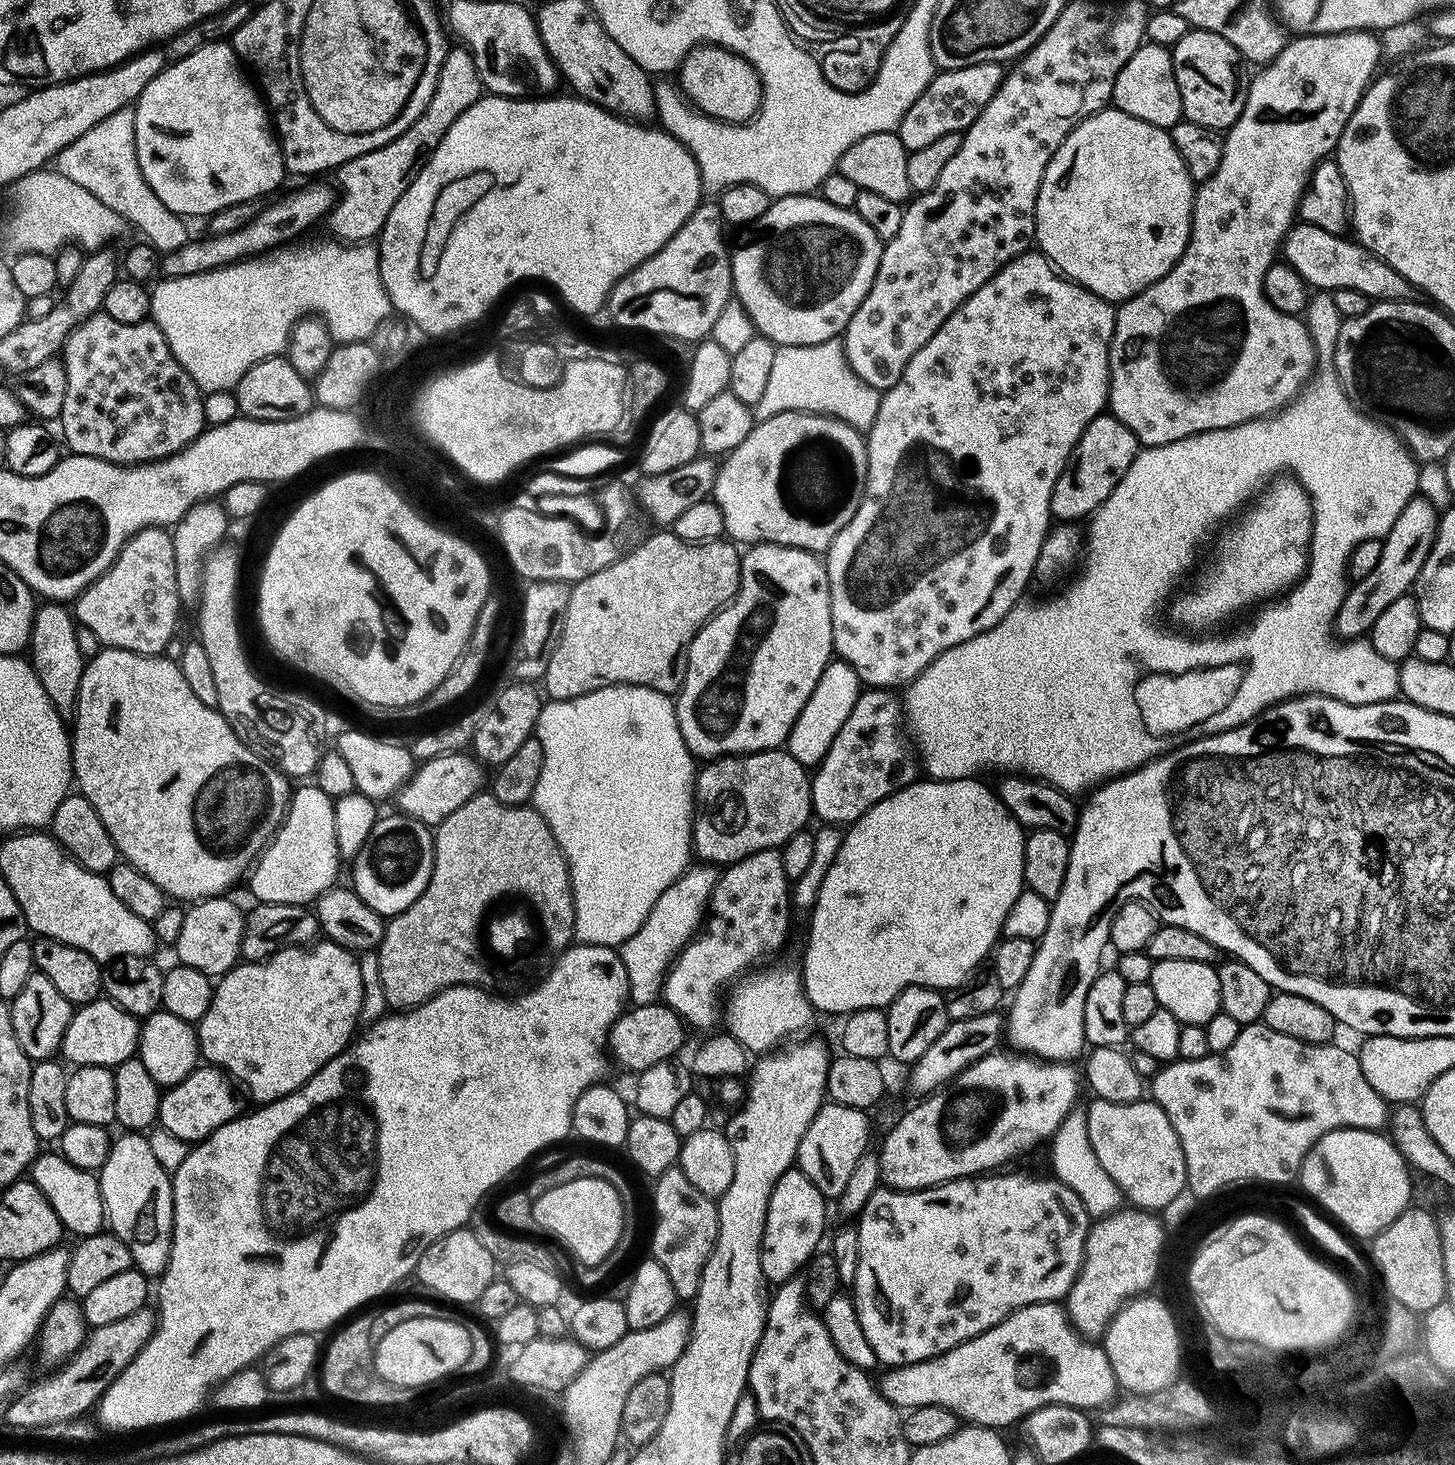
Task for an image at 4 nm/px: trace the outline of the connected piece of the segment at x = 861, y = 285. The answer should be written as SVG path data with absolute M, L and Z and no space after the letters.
M809 194L807 196L782 196L773 199L768 205L766 214L758 221L760 237L753 244L748 244L745 248L740 248L731 253L732 257L732 291L735 299L745 308L748 316L752 319L752 327L757 333L770 339L777 346L814 346L818 342L835 340L843 333L844 327L850 322L852 315L858 310L858 306L866 298L866 294L872 288L872 283L876 277L876 271L880 265L880 254L882 251L882 241L874 230L870 230L867 222L862 222L858 213L850 208L842 206L830 206L824 197L819 194Z

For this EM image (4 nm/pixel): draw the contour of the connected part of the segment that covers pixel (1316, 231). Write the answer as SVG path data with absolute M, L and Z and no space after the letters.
M1293 223L1292 229L1284 237L1282 245L1283 263L1289 264L1308 284L1309 289L1321 288L1324 294L1336 291L1358 290L1369 301L1416 300L1418 290L1394 266L1378 258L1369 248L1364 248L1355 239L1341 234L1335 236L1313 224Z

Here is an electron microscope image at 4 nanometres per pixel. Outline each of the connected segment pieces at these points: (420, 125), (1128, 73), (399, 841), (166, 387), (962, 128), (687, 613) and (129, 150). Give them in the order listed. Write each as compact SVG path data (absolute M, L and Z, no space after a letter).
M463 46L449 47L440 67L436 89L424 113L397 140L390 141L378 150L370 150L370 154L362 154L341 164L335 173L336 180L340 183L340 201L327 217L333 234L340 240L375 241L384 228L386 218L390 218L390 210L394 210L394 202L398 202L398 198L402 198L407 190L410 173L417 167L418 161L438 146L446 130L450 130L452 123L466 109L474 106L481 95L478 66L474 66L472 53Z
M1145 42L1138 50L1134 50L1130 62L1122 66L1114 82L1111 103L1128 116L1165 130L1170 130L1179 124L1184 114L1184 107L1174 74L1171 51L1151 42Z
M381 815L376 819L362 850L358 850L350 864L352 891L360 895L370 910L385 918L397 916L406 910L406 906L410 906L410 902L414 902L414 898L426 890L426 882L430 882L434 866L433 829L413 816L395 815Z
M101 310L69 334L62 359L66 370L66 402L62 402L58 425L64 431L63 443L66 448L68 443L69 453L135 466L181 452L206 427L200 385L174 358L162 330L151 319L137 324L118 322Z
M994 62L937 71L926 86L926 90L918 94L916 101L908 107L906 114L900 120L898 135L902 146L906 146L909 152L917 152L922 150L922 146L930 146L930 142L942 138L942 134L967 132L970 125L978 118L978 114L982 114L990 98L994 98L1005 75L1005 65Z
M656 530L656 533L649 535L646 539L638 545L637 548L631 549L623 555L621 555L620 559L616 560L610 566L606 566L602 570L598 570L594 574L590 574L584 580L577 580L575 583L571 585L572 593L570 594L570 602L566 606L566 614L564 615L564 626L560 629L560 638L556 641L556 646L552 650L552 657L550 658L550 662L546 666L546 674L544 675L544 679L542 681L542 688L545 693L553 700L569 700L570 698L578 698L582 694L590 694L594 690L598 690L599 688L605 688L606 686L610 686L611 684L637 684L638 686L646 686L647 688L653 688L654 690L658 690L659 692L666 692L669 694L675 693L677 689L680 687L681 677L678 675L678 668L676 672L676 659L683 657L685 655L686 649L689 644L691 644L692 639L696 637L698 634L698 630L701 626L705 624L705 622L710 619L716 612L719 612L724 605L730 603L736 597L736 591L738 590L738 586L740 585L740 557L742 555L741 549L737 547L735 543L729 542L727 539L721 538L719 540L707 540L706 542L702 542L701 544L691 544L690 542L686 542L682 538L678 538L675 532L671 530Z
M129 106L110 114L109 117L102 119L92 129L86 131L80 138L72 144L66 146L54 160L55 167L62 175L68 176L80 186L94 194L99 202L105 203L116 215L120 215L129 225L141 228L150 241L151 247L155 248L157 253L173 252L178 246L188 243L190 233L181 217L176 216L166 207L150 190L142 170L138 166L138 154L136 153L136 110Z

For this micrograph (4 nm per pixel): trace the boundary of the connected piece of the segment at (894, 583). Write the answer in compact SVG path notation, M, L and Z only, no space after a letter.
M1029 250L1013 258L1005 268L1000 269L980 289L974 294L970 294L970 298L966 298L964 304L958 306L958 310L954 310L954 314L950 314L950 318L946 318L946 322L942 322L942 326L938 326L938 334L934 334L934 338L930 338L930 342L926 342L926 346L922 346L922 350L918 350L918 354L914 354L914 358L910 358L906 370L902 370L902 378L898 378L898 382L894 382L894 386L883 389L880 405L878 406L878 418L874 418L874 426L870 426L870 430L866 434L868 441L868 473L866 474L864 497L858 506L858 514L854 514L854 518L850 518L850 522L846 522L846 526L842 526L842 530L838 530L838 538L834 538L834 542L829 546L826 553L828 585L830 586L832 646L835 655L839 659L846 661L850 666L854 666L854 670L860 676L861 685L868 688L896 690L901 686L911 684L913 678L918 674L922 674L922 670L926 670L926 666L930 666L930 662L934 662L934 658L938 658L938 654L950 650L950 646L958 646L962 642L966 642L970 638L990 630L1013 606L1021 603L1023 596L1020 595L1023 594L1028 580L1030 584L1030 581L1033 579L1036 570L1036 559L1042 550L1042 542L1050 531L1048 520L1050 521L1052 516L1052 491L1054 486L1058 482L1062 470L1068 465L1068 459L1078 442L1078 438L1082 434L1082 430L1086 430L1088 423L1105 411L1108 403L1108 347L1112 341L1115 325L1116 308L1109 301L1103 300L1101 296L1095 296L1093 292L1086 290L1081 284L1073 284L1071 280L1065 278L1057 271L1052 261L1043 252Z

